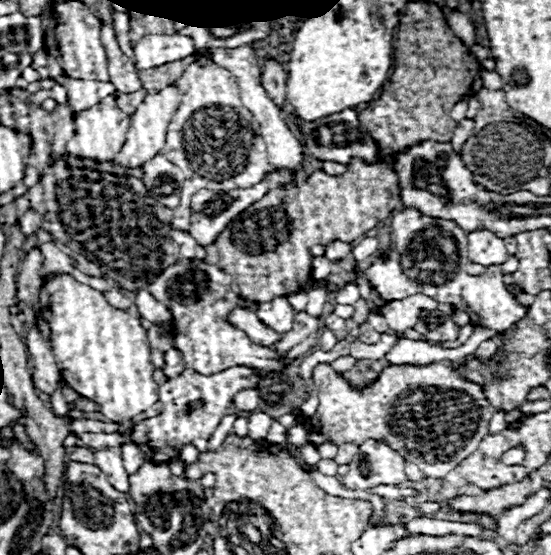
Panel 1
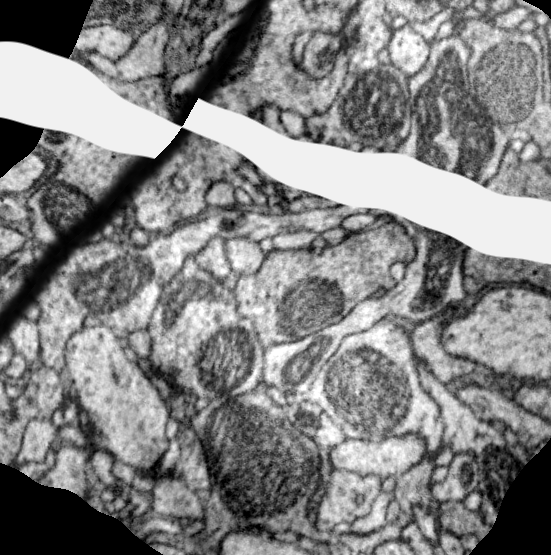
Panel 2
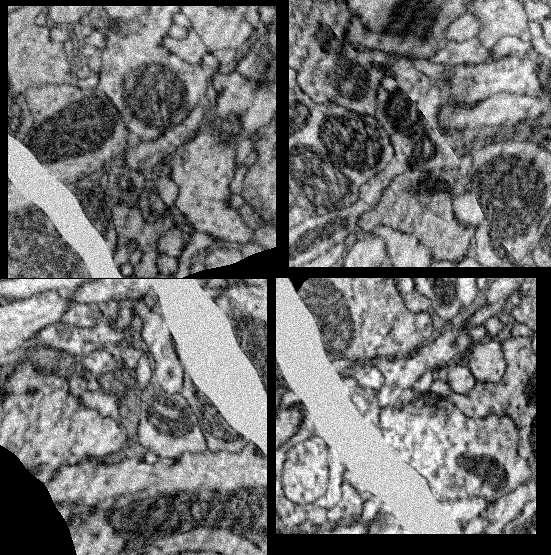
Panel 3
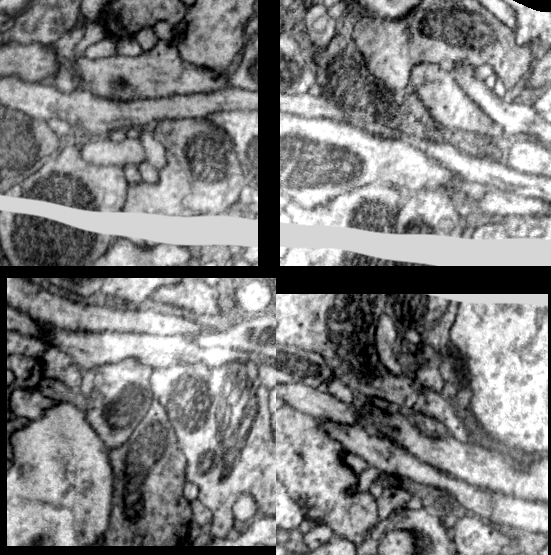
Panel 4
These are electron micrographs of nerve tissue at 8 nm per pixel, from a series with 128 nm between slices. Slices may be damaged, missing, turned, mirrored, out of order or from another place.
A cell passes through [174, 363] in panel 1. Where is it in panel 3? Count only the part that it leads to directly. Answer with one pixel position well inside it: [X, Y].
[459, 379]

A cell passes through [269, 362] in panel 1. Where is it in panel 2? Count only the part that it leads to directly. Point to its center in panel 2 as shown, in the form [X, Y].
[204, 307]

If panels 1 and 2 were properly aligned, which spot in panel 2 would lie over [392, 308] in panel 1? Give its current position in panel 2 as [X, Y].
[314, 121]

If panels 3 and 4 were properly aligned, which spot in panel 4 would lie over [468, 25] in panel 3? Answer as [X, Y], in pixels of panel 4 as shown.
[33, 410]

